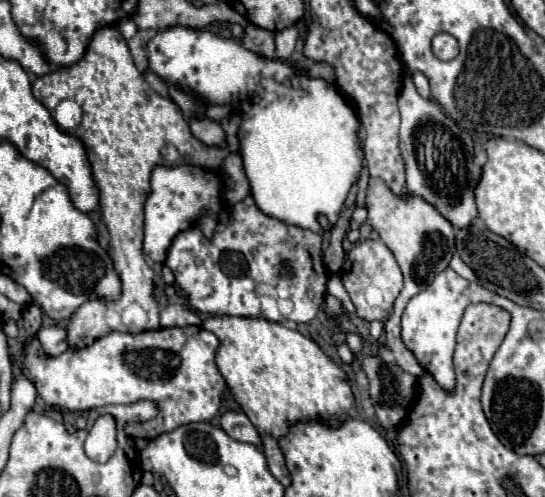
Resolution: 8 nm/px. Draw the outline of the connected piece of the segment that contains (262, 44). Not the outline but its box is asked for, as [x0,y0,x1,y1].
[243,25,275,58]

